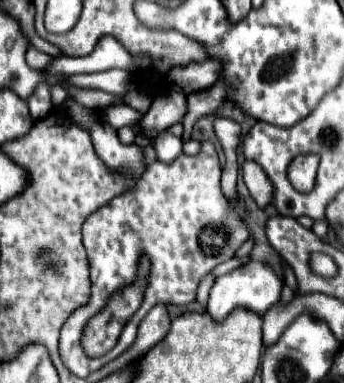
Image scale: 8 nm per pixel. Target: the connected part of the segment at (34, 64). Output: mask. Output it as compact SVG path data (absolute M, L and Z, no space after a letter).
M34 45L28 47L28 51L26 51L26 63L28 63L28 67L32 67L32 69L42 69L42 67L46 67L48 61L50 61L50 55L38 51Z

